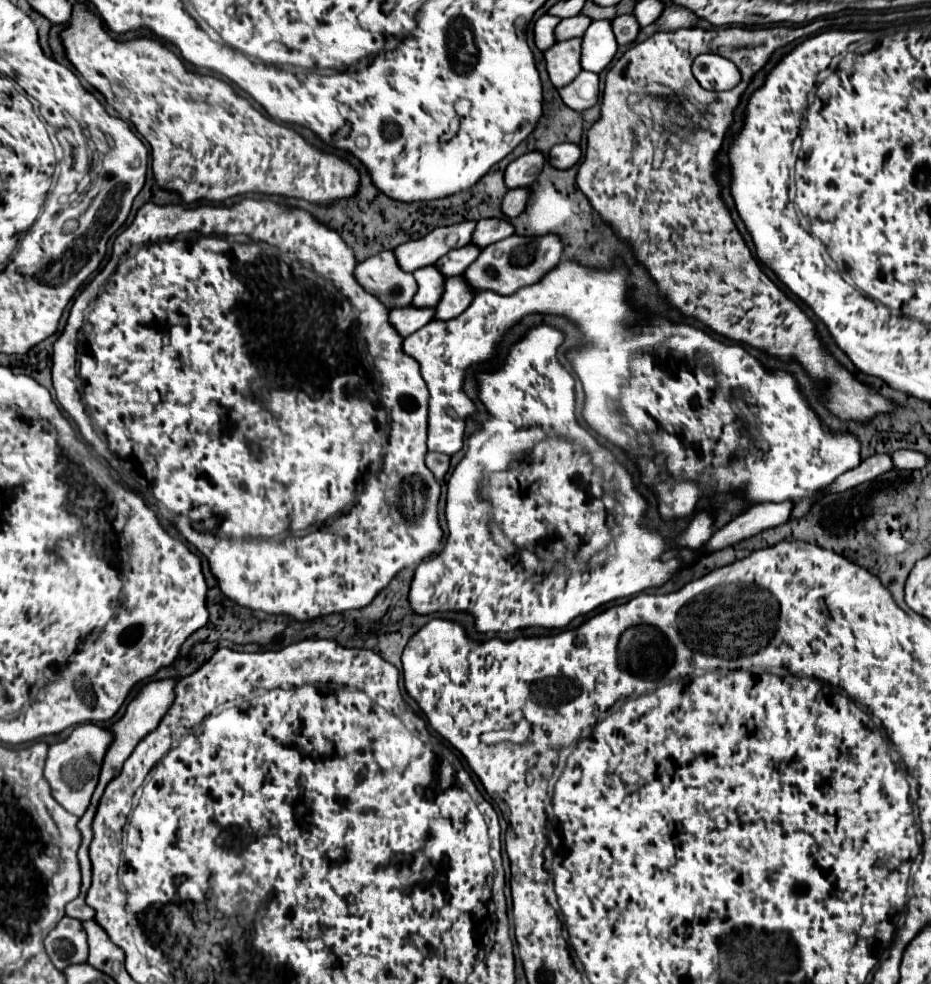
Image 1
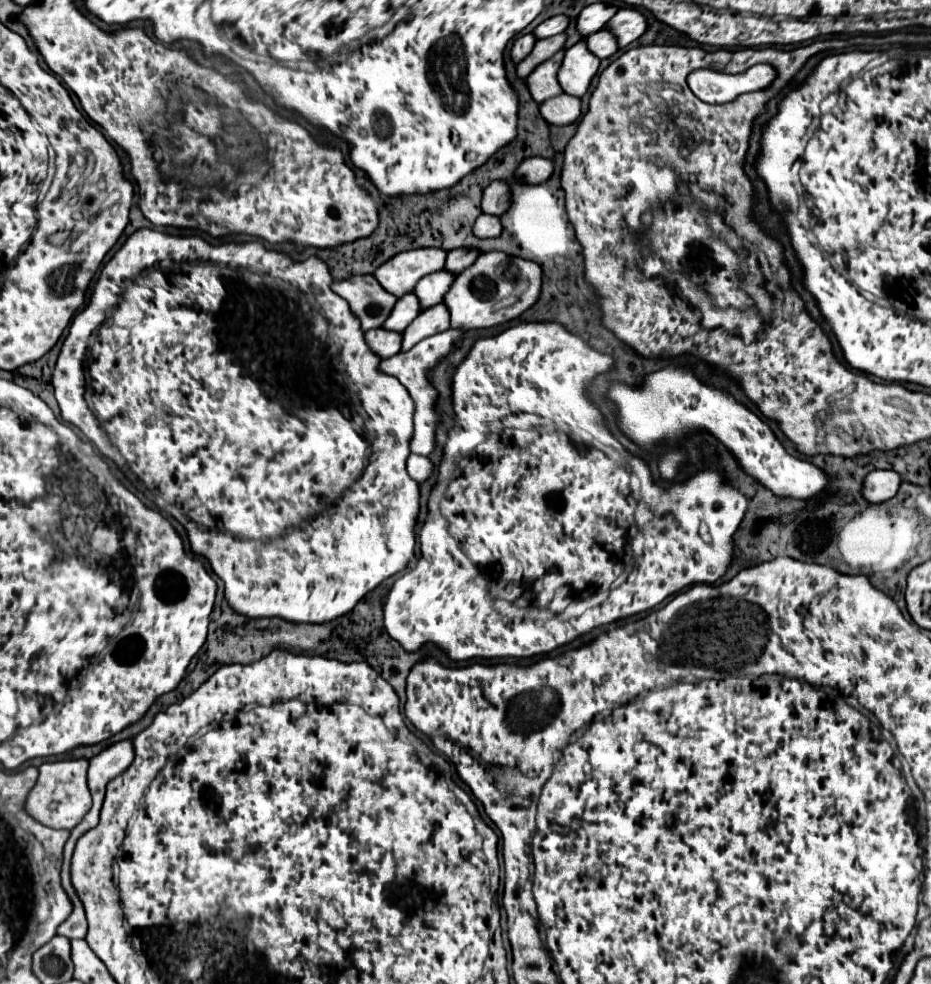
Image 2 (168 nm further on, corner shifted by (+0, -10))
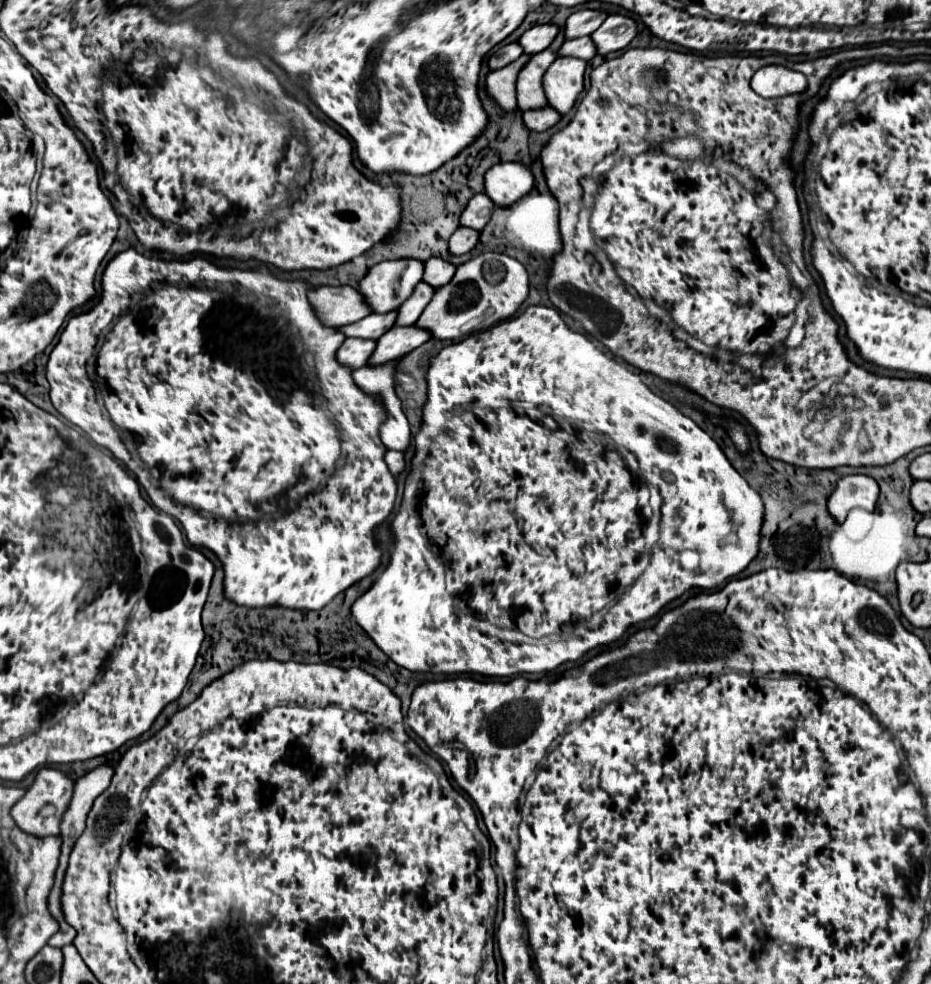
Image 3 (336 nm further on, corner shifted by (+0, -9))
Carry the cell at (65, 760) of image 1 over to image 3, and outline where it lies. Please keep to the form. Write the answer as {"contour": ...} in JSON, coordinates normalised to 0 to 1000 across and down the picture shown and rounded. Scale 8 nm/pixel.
{"contour":[[[43,782],[34,800],[26,806],[26,810],[11,824],[15,836],[26,847],[43,851],[43,853],[52,851],[52,849],[62,849],[62,834],[67,834],[67,822],[71,822],[71,818],[75,814],[77,800],[79,800],[79,796],[62,782]]]}

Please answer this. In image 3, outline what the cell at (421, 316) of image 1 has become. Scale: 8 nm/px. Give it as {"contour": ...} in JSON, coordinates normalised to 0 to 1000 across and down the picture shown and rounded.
{"contour":[[[372,345],[363,359],[361,359],[361,367],[367,373],[376,373],[376,375],[387,375],[393,371],[393,363],[397,363],[397,359],[402,357],[402,349],[393,347],[393,345]]]}

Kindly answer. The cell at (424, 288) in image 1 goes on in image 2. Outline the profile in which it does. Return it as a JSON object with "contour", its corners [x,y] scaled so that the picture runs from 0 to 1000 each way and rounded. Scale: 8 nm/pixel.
{"contour":[[[443,297],[443,299],[434,299],[434,301],[427,305],[427,309],[423,311],[419,323],[412,327],[410,333],[423,335],[423,337],[430,337],[430,335],[434,337],[436,331],[440,331],[440,327],[443,327],[451,317],[453,317],[453,313],[451,313],[449,301],[447,301],[445,297]]]}

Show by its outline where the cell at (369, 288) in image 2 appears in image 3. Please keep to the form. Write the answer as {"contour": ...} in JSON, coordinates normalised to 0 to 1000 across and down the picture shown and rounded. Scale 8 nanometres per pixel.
{"contour":[[[342,292],[331,298],[333,310],[350,332],[367,332],[374,328],[382,328],[397,320],[397,314],[389,310],[389,302],[380,292]]]}

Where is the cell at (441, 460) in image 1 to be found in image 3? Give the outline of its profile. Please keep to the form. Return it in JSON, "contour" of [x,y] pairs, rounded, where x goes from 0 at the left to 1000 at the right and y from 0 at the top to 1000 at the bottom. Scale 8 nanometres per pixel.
{"contour":[[[415,458],[415,462],[412,462],[412,468],[415,468],[415,473],[417,473],[417,477],[419,477],[419,481],[421,483],[427,483],[430,479],[434,479],[434,460],[432,458]]]}

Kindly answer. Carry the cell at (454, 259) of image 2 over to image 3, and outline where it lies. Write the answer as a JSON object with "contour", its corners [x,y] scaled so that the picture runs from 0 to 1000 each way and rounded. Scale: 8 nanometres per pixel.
{"contour":[[[462,263],[455,267],[455,279],[453,286],[460,288],[466,294],[473,294],[475,290],[479,290],[483,284],[488,282],[488,269],[475,265],[475,263]]]}

